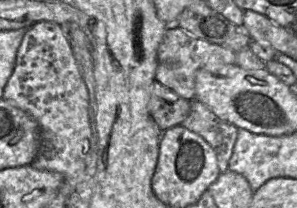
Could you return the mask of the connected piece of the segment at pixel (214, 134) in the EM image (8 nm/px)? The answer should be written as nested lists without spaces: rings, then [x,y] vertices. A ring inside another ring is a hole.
[[[197,99],[190,100],[190,112],[181,125],[201,136],[212,147],[221,173],[228,170],[238,128],[218,118]]]

